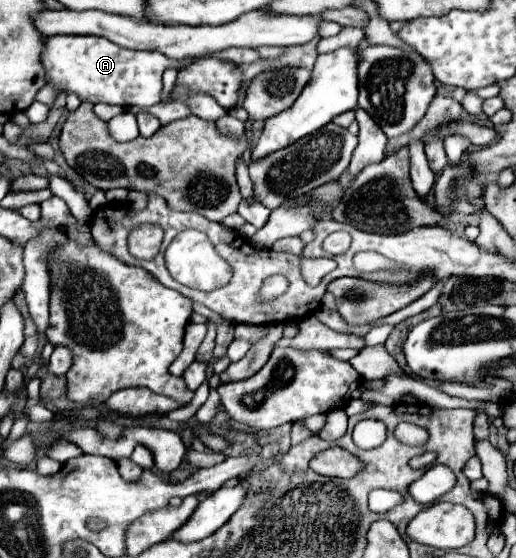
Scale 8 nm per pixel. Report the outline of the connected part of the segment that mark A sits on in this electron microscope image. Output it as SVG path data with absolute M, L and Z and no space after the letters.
M49 36L45 38L45 52L43 52L43 64L49 76L49 82L57 84L63 92L75 92L81 100L89 100L91 104L105 102L105 104L119 104L123 108L127 106L139 106L149 108L157 102L161 102L161 76L167 68L180 70L188 66L195 58L172 60L161 52L147 52L147 50L127 50L117 44L113 44L107 38L101 36Z

